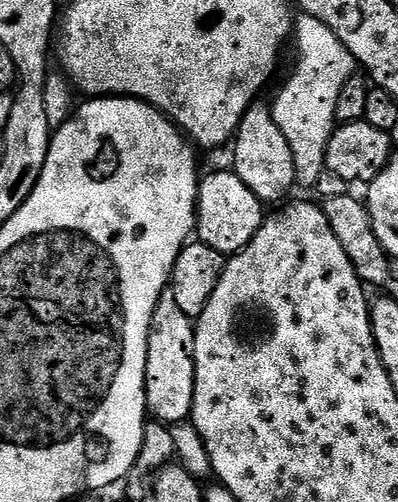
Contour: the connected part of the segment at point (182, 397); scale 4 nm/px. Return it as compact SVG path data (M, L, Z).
M165 290L156 303L156 309L152 315L146 354L146 402L148 412L156 415L153 417L159 423L171 426L187 421L192 415L194 378L196 377L192 347L195 337L193 317L182 314L178 302L174 302L172 291Z

